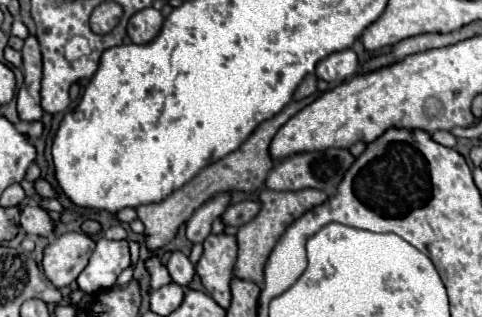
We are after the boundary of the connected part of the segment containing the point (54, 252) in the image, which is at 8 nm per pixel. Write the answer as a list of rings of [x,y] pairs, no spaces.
[[[66,232],[44,250],[44,276],[56,286],[70,286],[88,264],[96,242],[82,232]]]

